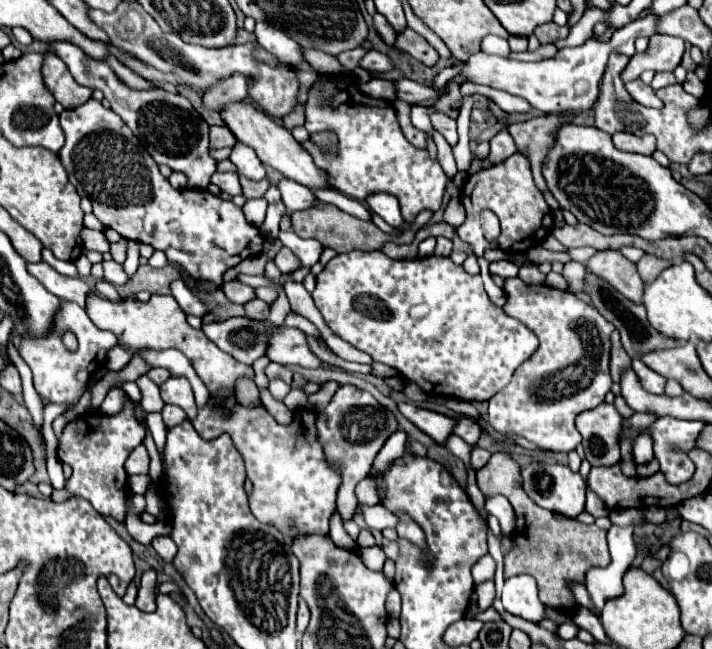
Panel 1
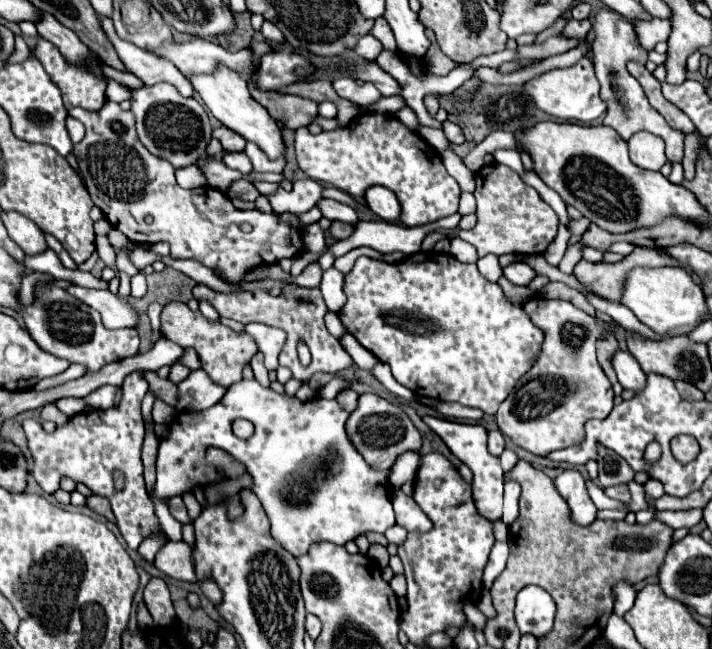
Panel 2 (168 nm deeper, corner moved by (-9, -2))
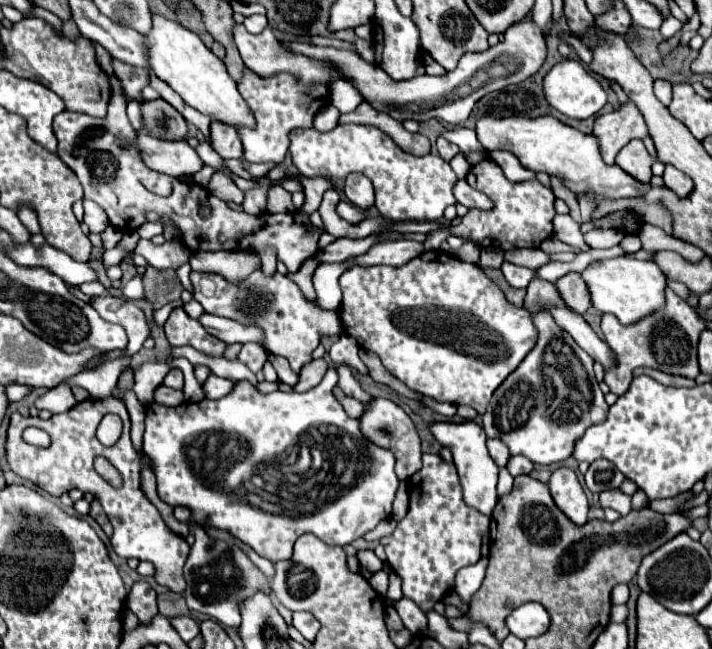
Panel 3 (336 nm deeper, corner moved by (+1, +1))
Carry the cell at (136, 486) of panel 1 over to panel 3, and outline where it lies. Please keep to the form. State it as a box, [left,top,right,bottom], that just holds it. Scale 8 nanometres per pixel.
[143,369,399,563]

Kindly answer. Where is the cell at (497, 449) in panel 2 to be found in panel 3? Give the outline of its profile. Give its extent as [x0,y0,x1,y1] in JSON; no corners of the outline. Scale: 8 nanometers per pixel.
[487,439,509,467]

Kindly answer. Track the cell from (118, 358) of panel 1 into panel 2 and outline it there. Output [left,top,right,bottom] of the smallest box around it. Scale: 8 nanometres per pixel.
[145,372,179,406]

